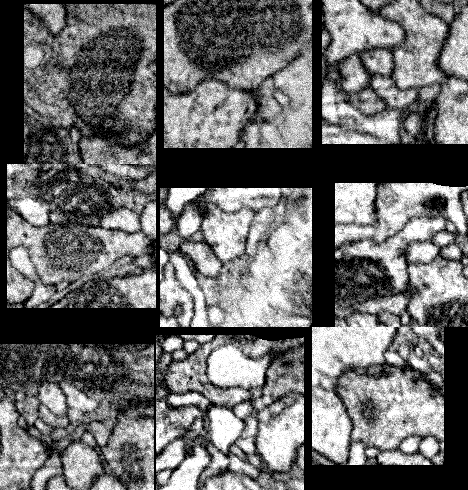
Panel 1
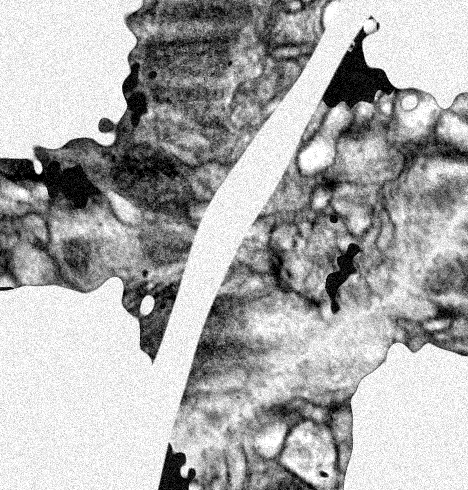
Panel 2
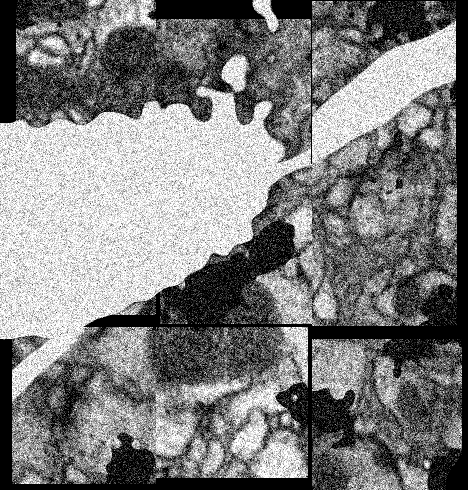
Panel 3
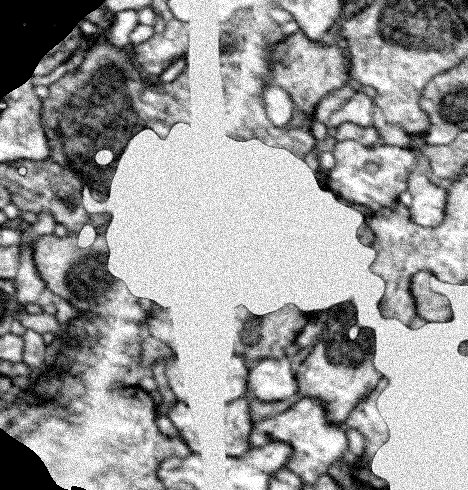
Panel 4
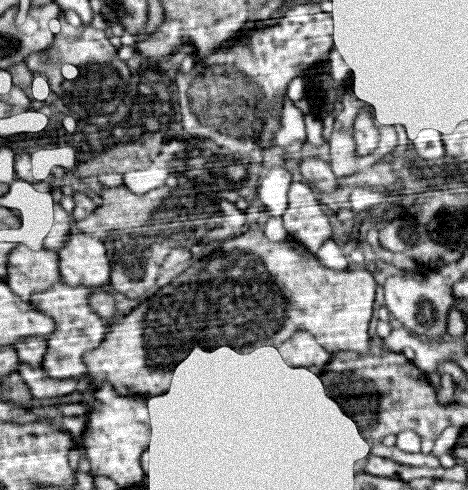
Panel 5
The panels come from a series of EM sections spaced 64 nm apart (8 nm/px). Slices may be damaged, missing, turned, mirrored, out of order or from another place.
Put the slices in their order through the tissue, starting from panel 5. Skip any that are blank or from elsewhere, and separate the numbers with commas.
5, 3, 1, 2, 4

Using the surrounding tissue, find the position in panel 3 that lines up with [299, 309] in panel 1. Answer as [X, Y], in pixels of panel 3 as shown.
[404, 317]

